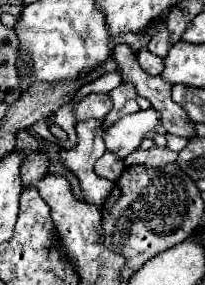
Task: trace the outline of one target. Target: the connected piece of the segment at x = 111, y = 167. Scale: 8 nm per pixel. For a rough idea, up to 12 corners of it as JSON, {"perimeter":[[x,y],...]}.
{"perimeter":[[109,150],[97,160],[95,172],[117,180],[125,170],[121,158]]}

